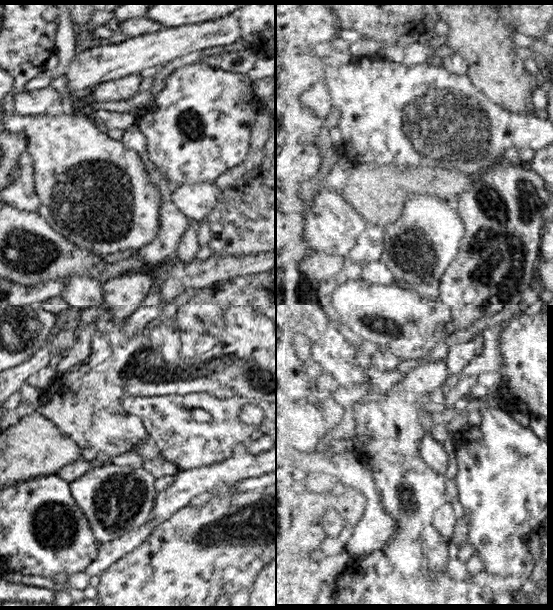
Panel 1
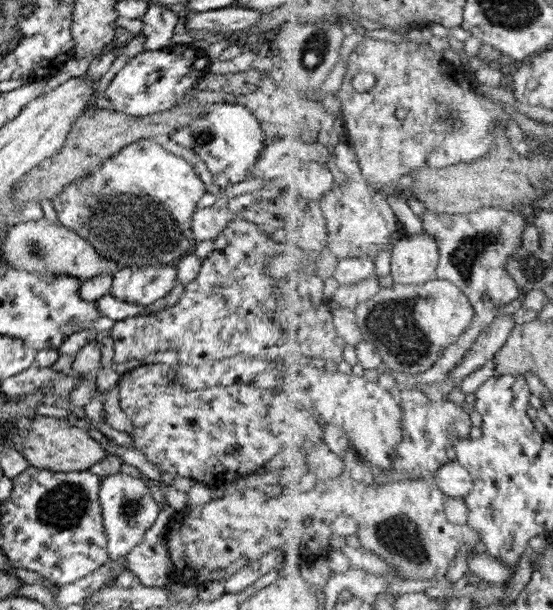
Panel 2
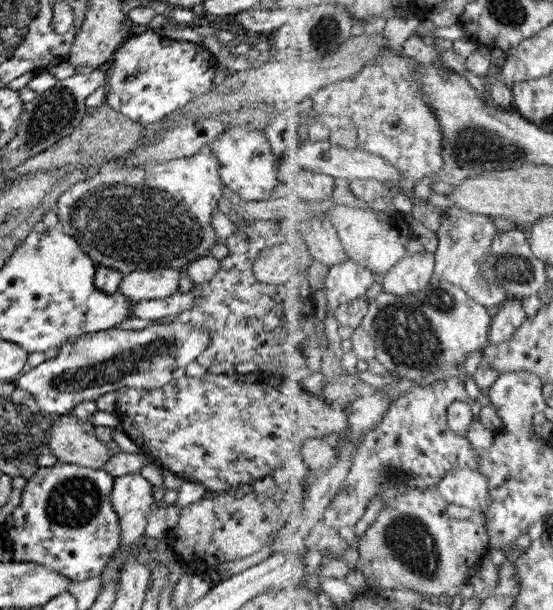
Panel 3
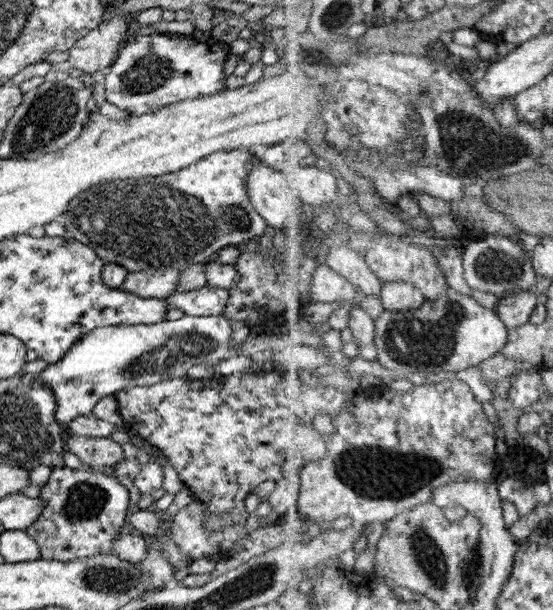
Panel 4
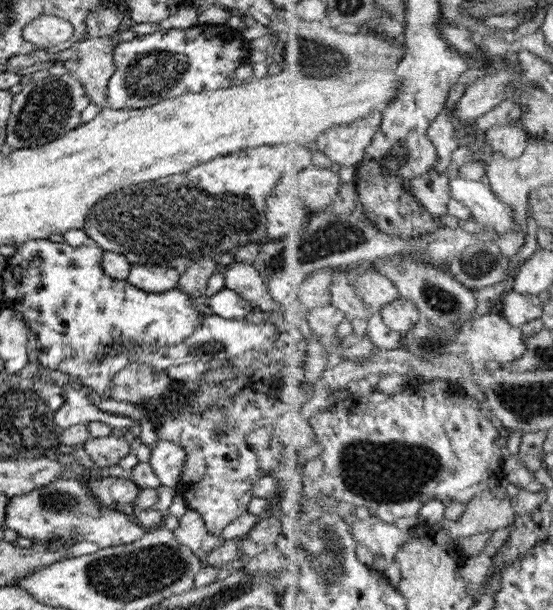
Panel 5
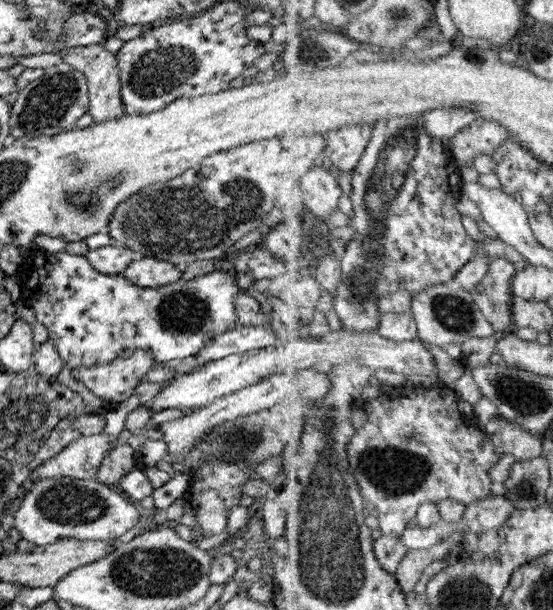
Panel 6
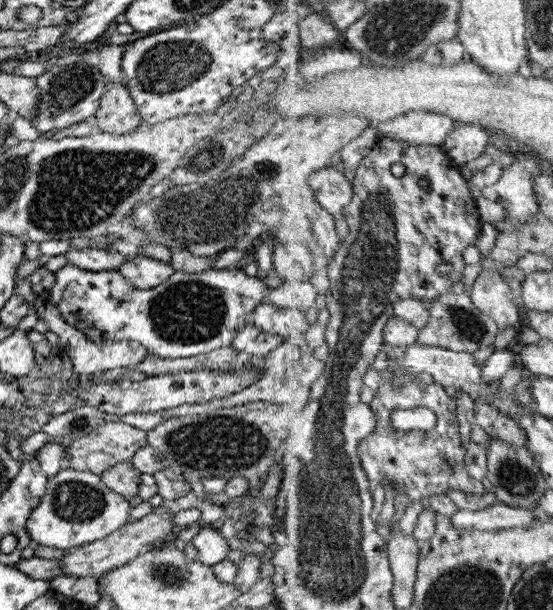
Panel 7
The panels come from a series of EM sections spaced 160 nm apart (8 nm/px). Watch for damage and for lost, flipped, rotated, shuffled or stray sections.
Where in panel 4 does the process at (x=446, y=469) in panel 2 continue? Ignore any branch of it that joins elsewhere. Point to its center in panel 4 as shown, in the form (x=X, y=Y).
(x=498, y=549)

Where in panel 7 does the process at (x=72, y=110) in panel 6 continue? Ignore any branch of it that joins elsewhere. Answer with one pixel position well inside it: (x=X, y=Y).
(x=69, y=94)

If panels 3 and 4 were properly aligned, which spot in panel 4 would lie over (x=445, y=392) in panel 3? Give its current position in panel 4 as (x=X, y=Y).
(x=445, y=392)

